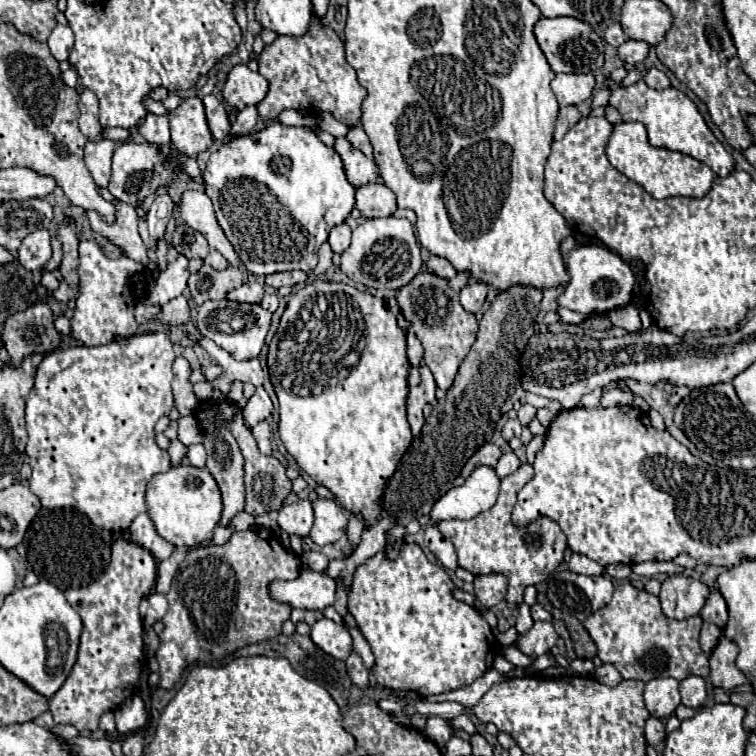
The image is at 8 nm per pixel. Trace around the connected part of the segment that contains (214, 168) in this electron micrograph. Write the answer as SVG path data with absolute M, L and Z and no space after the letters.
M271 122L259 134L233 138L213 152L205 170L205 192L213 200L217 222L239 260L255 276L285 270L303 270L309 274L317 266L317 228L321 246L329 230L341 224L355 206L355 188L345 178L341 156L333 148L327 148L315 132L283 126L281 122Z

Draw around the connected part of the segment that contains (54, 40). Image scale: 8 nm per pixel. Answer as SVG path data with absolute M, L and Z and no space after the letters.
M57 24L47 40L47 46L51 50L51 54L58 61L65 61L69 57L69 51L74 44L74 34L69 26Z

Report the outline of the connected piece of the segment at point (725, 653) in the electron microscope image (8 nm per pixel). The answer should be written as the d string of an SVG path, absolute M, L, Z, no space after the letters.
M727 636L719 638L717 646L713 648L713 652L709 656L713 686L723 686L727 692L731 692L731 688L747 682L745 674L739 672L739 668L735 666L737 652L739 652L739 648L735 646L735 642L727 640Z

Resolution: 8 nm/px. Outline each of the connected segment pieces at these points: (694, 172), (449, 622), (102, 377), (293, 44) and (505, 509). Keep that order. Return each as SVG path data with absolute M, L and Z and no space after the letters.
M619 122L613 126L613 132L607 142L607 158L619 172L623 172L633 182L641 184L653 198L669 198L669 196L701 198L709 192L715 178L711 168L693 160L691 156L651 146L647 140L647 130L639 122Z
M411 542L399 546L397 560L387 560L387 556L379 552L355 570L353 590L349 594L349 612L355 616L359 630L371 644L371 650L377 658L377 664L371 672L381 686L389 686L393 690L411 690L425 698L429 694L443 694L463 688L493 666L493 660L499 654L495 634L473 606L451 596L453 588L455 584L445 570L437 564L431 564L423 550Z
M149 332L149 334L135 334L129 338L119 338L113 344L105 344L105 346L71 346L71 348L61 348L55 350L51 354L47 354L41 364L37 366L37 376L35 376L35 386L27 398L27 432L29 432L29 442L27 442L27 456L29 456L29 464L33 470L31 476L31 492L39 496L41 504L45 508L65 508L71 506L83 514L89 516L89 520L105 530L111 532L123 532L129 528L129 524L133 522L133 518L141 512L147 510L145 504L145 486L151 480L151 476L159 474L159 472L167 472L171 468L171 460L167 450L161 450L155 442L155 422L171 412L173 406L173 392L171 392L171 380L173 380L173 366L175 354L173 354L173 344L167 336L167 332Z
M319 16L311 18L309 30L303 36L277 36L273 44L265 46L257 58L259 74L269 82L269 94L257 104L263 120L277 120L283 110L299 110L303 114L329 112L345 126L361 122L361 102L367 90L357 82L355 70L345 60L341 38L333 28L325 26Z
M521 464L517 472L503 478L501 492L493 508L489 508L487 512L481 512L471 520L445 520L437 524L441 534L453 542L461 568L469 570L475 576L479 574L485 576L493 572L507 576L509 580L507 600L515 604L523 602L523 590L529 584L539 584L547 580L547 576L553 570L557 570L557 566L563 560L563 552L567 548L567 538L561 532L559 524L555 524L555 520L547 520L545 516L539 520L533 520L527 528L515 528L511 514L517 502L517 492L531 480L531 476L533 476L533 466Z

